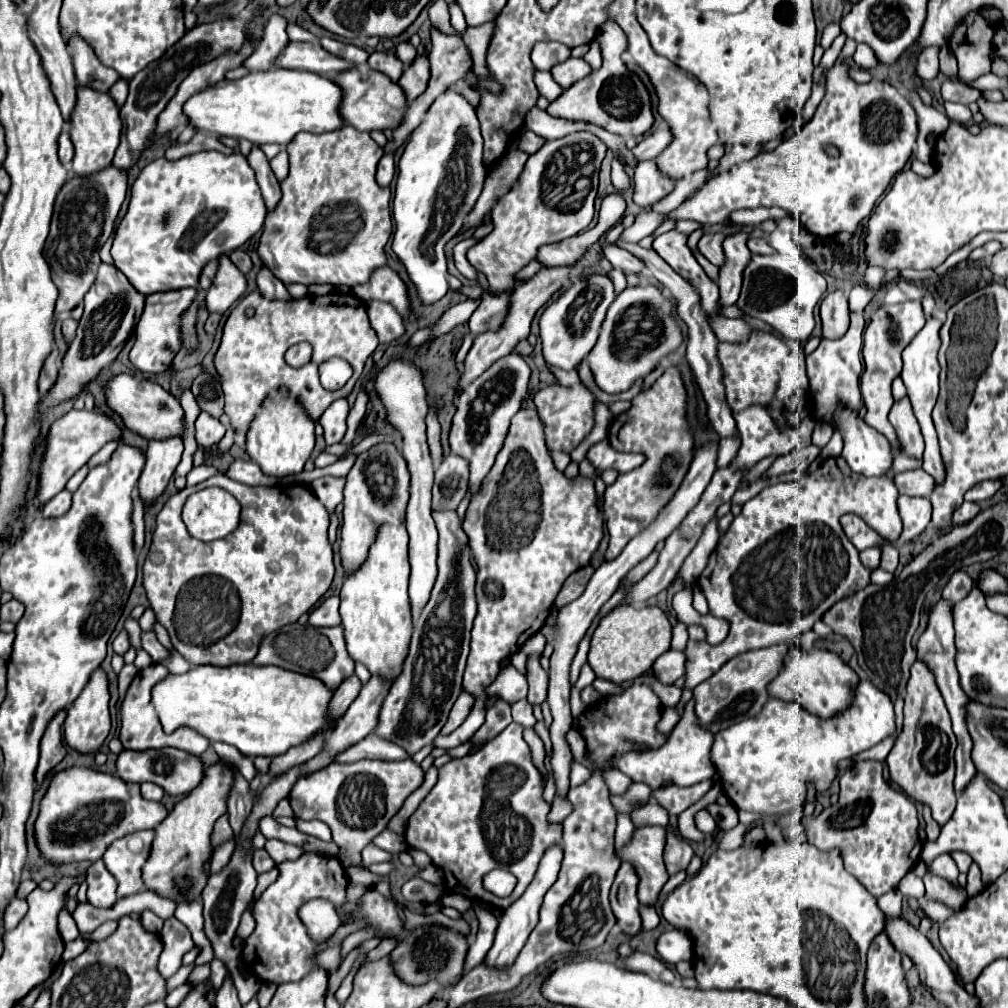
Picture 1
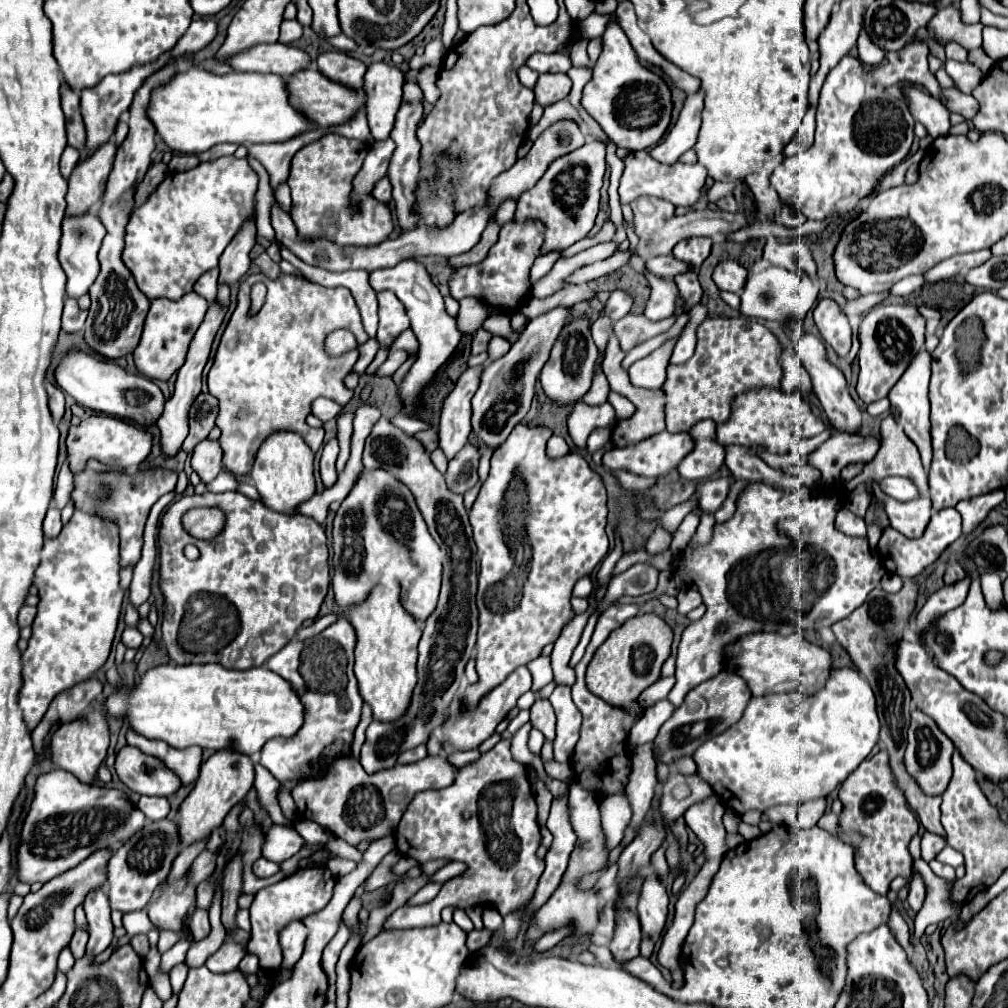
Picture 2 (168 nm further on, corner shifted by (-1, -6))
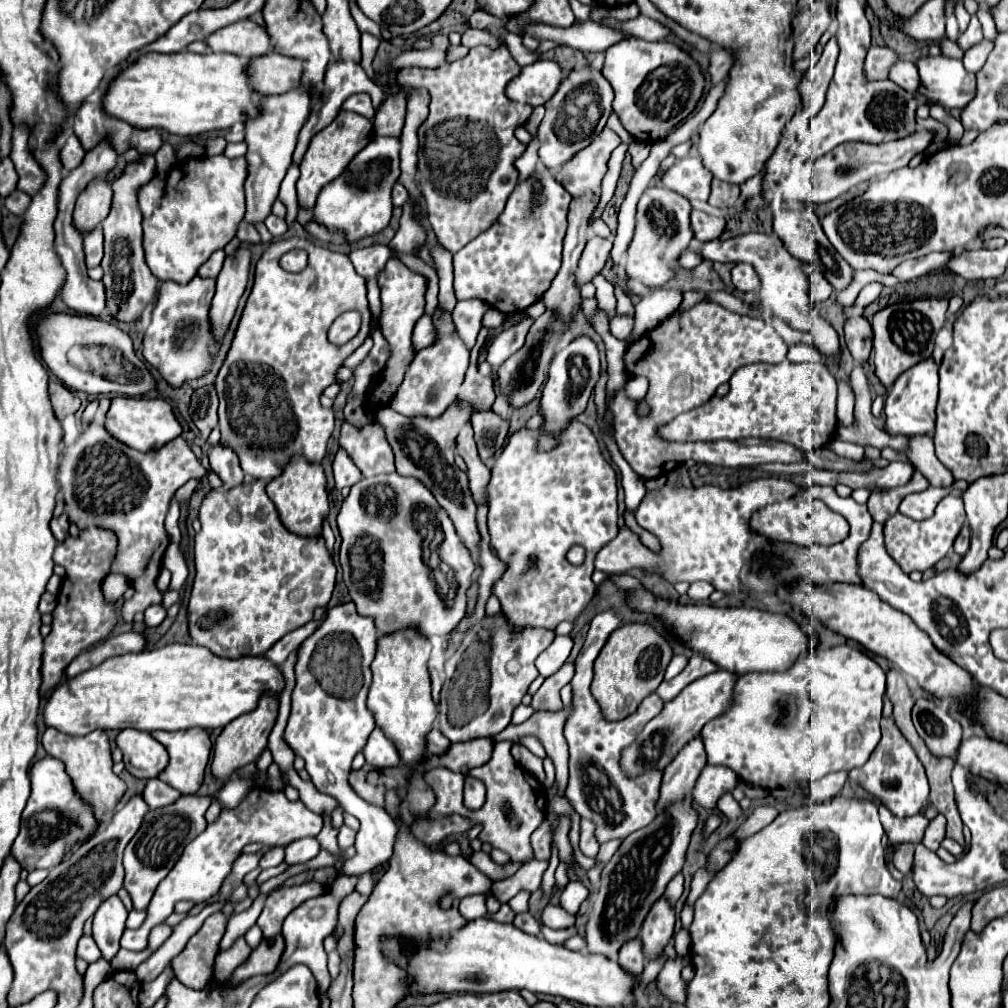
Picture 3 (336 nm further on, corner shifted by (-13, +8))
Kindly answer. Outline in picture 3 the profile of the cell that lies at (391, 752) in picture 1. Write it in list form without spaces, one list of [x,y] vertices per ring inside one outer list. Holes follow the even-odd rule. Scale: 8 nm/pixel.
[[[433,727],[429,733],[427,733],[427,753],[429,755],[441,755],[447,751],[451,741],[447,741],[447,737],[443,737],[443,733]]]

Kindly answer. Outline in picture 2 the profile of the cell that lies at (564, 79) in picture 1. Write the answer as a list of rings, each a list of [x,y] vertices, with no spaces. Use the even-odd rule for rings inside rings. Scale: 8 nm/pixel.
[[[545,73],[539,75],[535,87],[533,87],[533,95],[535,95],[535,103],[541,107],[553,105],[555,101],[561,101],[569,95],[571,89],[571,79],[565,73]]]

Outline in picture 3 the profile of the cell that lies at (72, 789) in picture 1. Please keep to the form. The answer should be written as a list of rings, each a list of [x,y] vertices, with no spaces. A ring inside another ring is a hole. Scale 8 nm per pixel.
[[[45,757],[31,767],[31,797],[21,817],[21,831],[11,847],[23,869],[53,869],[77,847],[89,841],[101,829],[91,805],[81,799],[73,779],[67,775],[63,761]]]

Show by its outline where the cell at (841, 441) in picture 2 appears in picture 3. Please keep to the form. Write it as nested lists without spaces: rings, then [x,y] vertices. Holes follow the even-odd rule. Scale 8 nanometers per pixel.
[[[933,357],[907,369],[887,395],[887,421],[885,431],[889,435],[933,435],[935,433],[935,405],[937,405],[937,369]]]

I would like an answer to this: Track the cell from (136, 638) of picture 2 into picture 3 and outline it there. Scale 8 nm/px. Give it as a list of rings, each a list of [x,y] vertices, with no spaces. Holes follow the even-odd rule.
[[[153,605],[151,609],[145,611],[145,625],[147,627],[157,627],[157,625],[163,623],[165,615],[167,615],[167,611],[165,611],[163,605]]]

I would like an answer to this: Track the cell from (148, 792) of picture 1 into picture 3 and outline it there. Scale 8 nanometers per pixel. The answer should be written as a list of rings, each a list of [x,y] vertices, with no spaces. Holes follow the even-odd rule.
[[[149,779],[143,789],[143,801],[149,805],[149,809],[171,805],[179,797],[181,793],[177,789],[171,789],[171,785],[163,783],[161,779]]]

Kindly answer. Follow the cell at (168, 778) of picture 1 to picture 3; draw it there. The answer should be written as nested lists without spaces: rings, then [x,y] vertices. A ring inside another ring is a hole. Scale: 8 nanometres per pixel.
[[[123,729],[117,735],[117,745],[123,751],[125,769],[139,779],[159,777],[169,765],[167,749],[155,741],[147,731]]]

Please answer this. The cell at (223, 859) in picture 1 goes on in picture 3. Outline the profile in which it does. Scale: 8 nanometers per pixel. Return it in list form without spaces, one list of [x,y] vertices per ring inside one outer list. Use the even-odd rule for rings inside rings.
[[[213,913],[205,919],[203,927],[189,939],[185,949],[171,961],[177,979],[191,987],[201,989],[211,975],[211,965],[219,953],[219,941],[225,933],[227,917],[223,913]]]

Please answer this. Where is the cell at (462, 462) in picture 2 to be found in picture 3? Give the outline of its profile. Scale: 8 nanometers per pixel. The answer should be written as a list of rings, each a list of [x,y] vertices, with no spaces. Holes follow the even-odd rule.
[[[493,411],[473,413],[471,423],[475,429],[475,443],[477,443],[479,457],[481,461],[487,461],[491,455],[495,455],[505,445],[509,423],[503,421]]]

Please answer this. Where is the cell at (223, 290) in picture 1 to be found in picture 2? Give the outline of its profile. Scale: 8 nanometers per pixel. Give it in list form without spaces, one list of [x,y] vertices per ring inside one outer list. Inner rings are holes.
[[[255,215],[251,219],[247,219],[247,223],[243,223],[241,231],[237,231],[235,239],[227,245],[225,253],[221,255],[219,261],[219,269],[221,269],[221,283],[235,283],[239,281],[247,269],[249,269],[249,251],[255,245],[255,237],[257,237],[257,227],[255,227]]]

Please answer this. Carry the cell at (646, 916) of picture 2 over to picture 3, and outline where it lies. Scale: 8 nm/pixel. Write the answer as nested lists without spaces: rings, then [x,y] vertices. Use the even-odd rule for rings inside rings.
[[[659,897],[651,907],[645,923],[641,927],[641,941],[645,947],[647,959],[657,959],[663,947],[669,943],[675,927],[675,907],[667,901],[667,897]]]

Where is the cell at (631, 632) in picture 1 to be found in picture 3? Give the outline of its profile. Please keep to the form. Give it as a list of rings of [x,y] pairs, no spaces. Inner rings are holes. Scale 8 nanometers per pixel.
[[[625,623],[615,629],[595,659],[595,677],[591,683],[591,691],[605,717],[613,721],[631,715],[639,703],[661,685],[671,657],[673,649],[669,639],[663,637],[653,625]]]

